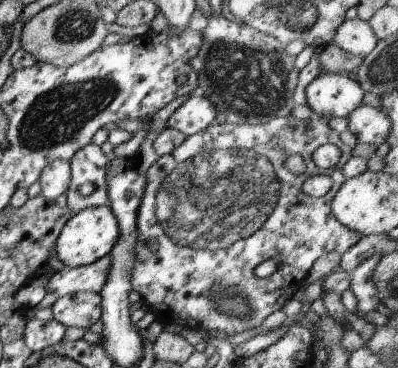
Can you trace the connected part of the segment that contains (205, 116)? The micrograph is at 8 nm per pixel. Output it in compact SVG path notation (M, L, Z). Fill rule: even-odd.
M192 93L166 121L166 127L185 136L204 131L215 121L214 105L199 93Z

